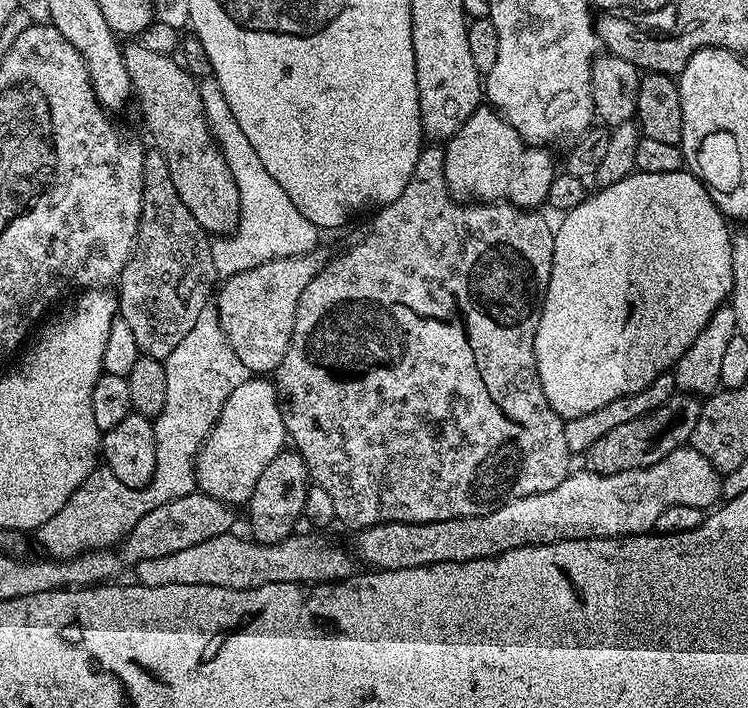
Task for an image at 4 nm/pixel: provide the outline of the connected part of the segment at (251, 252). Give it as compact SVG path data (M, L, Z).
M201 79L199 85L208 129L220 153L226 158L226 166L230 166L230 174L234 174L234 182L238 182L240 195L240 220L236 223L236 231L217 239L212 245L217 273L227 278L267 260L304 256L308 252L317 251L319 244L316 243L322 236L321 229L316 228L310 218L302 218L298 206L286 198L286 190L282 190L282 186L270 178L266 166L262 166L258 154L254 154L250 138L242 134L234 114L230 114L230 106L226 106L226 98L216 79Z

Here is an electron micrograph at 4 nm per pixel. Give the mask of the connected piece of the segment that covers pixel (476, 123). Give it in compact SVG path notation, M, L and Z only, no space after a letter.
M481 106L466 118L466 122L443 145L444 177L448 192L455 200L461 202L479 202L481 204L513 204L515 208L539 209L550 194L550 182L554 182L558 164L552 161L547 147L527 144L514 126L504 121L497 109L491 106Z

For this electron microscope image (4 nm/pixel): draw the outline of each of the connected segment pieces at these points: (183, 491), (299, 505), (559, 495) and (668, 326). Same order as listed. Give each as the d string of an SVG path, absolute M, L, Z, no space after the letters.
M209 306L198 314L198 322L190 329L190 334L174 346L174 354L170 354L163 360L166 370L166 406L154 418L152 429L154 430L154 442L156 443L156 465L154 466L154 478L145 488L127 488L122 482L112 479L112 472L103 466L98 466L70 494L66 506L54 514L54 518L40 528L35 529L34 537L45 548L49 557L57 560L73 560L81 556L83 552L93 552L99 548L111 548L120 543L129 532L138 526L138 522L150 510L158 510L158 506L166 506L166 502L174 502L174 498L186 498L186 494L197 491L196 486L196 456L200 453L200 447L204 439L210 434L210 430L216 425L218 414L222 414L222 406L238 386L242 386L244 380L249 379L250 373L246 366L242 366L242 358L234 354L226 334L222 330L222 322L218 318L215 307Z
M281 450L262 470L254 494L248 499L248 524L252 527L251 539L258 544L281 544L297 531L296 523L304 516L304 507L310 487L310 477L306 462L295 450Z
M685 446L666 454L666 458L662 458L662 462L654 462L654 466L626 470L622 474L599 476L597 472L587 470L573 472L561 484L554 486L554 490L511 500L509 504L503 504L502 507L495 508L492 512L481 516L450 518L442 522L418 522L417 524L390 522L361 528L355 533L357 552L355 555L357 557L360 555L368 563L365 565L373 569L398 570L442 562L464 564L468 560L490 558L506 550L524 548L528 544L553 544L559 540L602 540L610 536L638 536L651 533L656 527L659 516L662 515L662 510L668 509L669 506L694 506L708 510L721 499L721 496L721 473L716 471L715 466L697 448Z
M639 170L631 176L622 178L622 182L614 182L610 186L593 191L582 203L574 206L574 210L563 213L564 220L555 225L554 262L550 270L550 282L544 295L544 306L540 309L540 321L534 338L538 378L542 382L542 390L546 394L546 402L559 416L565 420L578 418L578 414L590 414L590 410L598 410L598 406L606 406L606 402L614 402L614 398L622 398L626 394L634 394L663 372L669 371L682 354L698 338L698 334L710 322L710 318L718 309L725 307L725 297L732 290L732 238L728 232L729 221L717 204L710 198L703 182L687 170L670 174L646 174Z

